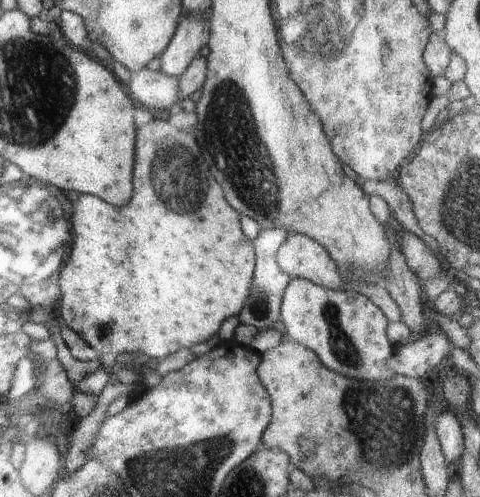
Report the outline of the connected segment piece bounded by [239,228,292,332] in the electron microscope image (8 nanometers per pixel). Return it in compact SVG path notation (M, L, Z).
M282 228L274 230L262 230L260 236L252 242L254 252L256 252L255 270L253 273L253 282L250 288L250 295L246 300L245 308L240 312L240 324L252 326L259 332L280 326L281 321L281 301L285 287L291 282L292 278L288 277L277 264L276 254L278 246L284 244L288 232Z

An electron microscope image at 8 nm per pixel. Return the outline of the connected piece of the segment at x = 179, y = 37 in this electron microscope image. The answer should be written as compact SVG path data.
M190 14L181 16L166 51L160 57L160 71L164 75L179 78L208 42L209 14L204 17Z

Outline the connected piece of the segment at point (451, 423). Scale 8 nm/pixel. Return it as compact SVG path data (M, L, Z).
M451 409L436 420L436 437L445 462L452 468L461 458L464 444L462 427Z

